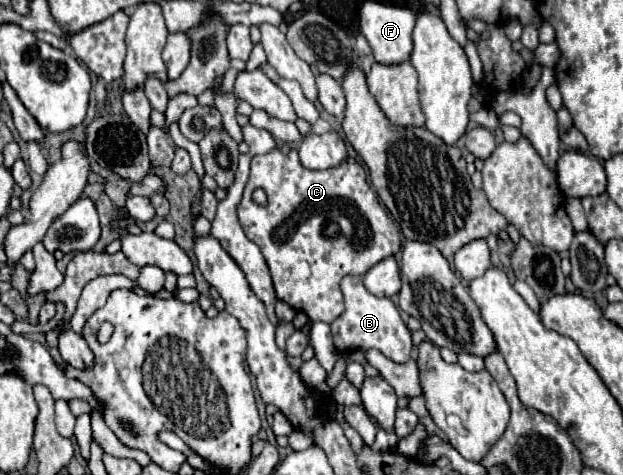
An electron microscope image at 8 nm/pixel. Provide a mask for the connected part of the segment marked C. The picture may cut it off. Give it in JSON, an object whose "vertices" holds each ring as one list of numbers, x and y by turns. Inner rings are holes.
{"vertices":[[272,150,262,156,254,156,250,164,250,180,244,188,244,196,238,204,238,220,246,236,262,250,278,300,286,302,298,312,306,312,312,322,332,322,344,312,344,300,340,292,340,280,346,274,366,274,380,260,394,256,400,250,400,228,390,218,388,210,380,204,376,192,366,180,364,168,356,160,344,160,336,168,322,172,308,170,298,160,298,150,284,154],[264,188,268,204,258,206,252,202,252,190]]}

